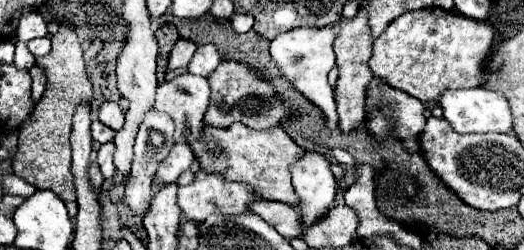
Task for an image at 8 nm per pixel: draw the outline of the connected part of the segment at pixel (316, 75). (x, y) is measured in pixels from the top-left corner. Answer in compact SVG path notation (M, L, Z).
M333 25L323 27L323 29L309 29L309 27L301 27L301 29L291 29L287 33L277 35L271 41L271 59L277 63L277 67L281 69L283 77L301 93L305 95L305 99L309 99L311 103L323 111L328 118L328 127L332 130L339 128L339 119L337 114L334 92L329 83L327 83L327 75L329 71L335 67L335 53L331 49L335 39L335 31Z

